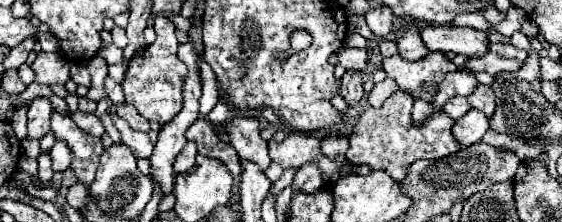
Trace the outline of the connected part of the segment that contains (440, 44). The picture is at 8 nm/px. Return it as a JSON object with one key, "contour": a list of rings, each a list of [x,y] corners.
{"contour":[[[427,25],[421,31],[423,43],[429,51],[441,53],[461,53],[467,57],[479,57],[489,49],[487,35],[471,27],[451,27],[451,25]]]}

